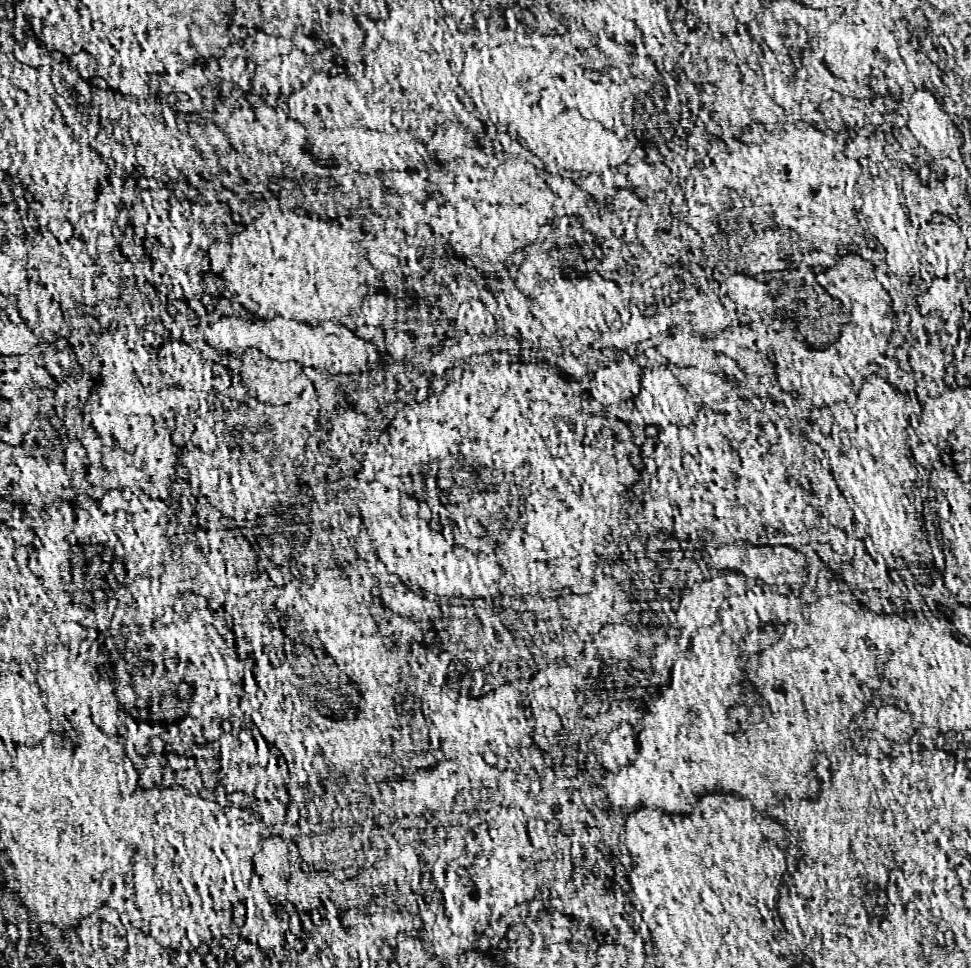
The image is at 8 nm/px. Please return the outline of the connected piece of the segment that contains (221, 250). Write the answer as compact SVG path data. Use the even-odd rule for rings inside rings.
M217 241L211 245L209 249L209 257L211 257L211 267L215 273L223 273L223 265L227 261L227 253L229 253L229 243L225 241Z

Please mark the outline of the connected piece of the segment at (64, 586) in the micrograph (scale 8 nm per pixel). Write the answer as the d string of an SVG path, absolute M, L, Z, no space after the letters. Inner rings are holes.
M107 491L103 497L85 499L79 505L53 505L53 513L43 515L43 535L37 541L33 541L29 549L29 569L39 577L41 585L45 587L49 599L53 601L59 613L77 621L85 629L105 631L113 619L113 599L117 595L115 561L119 561L123 567L123 577L119 577L121 583L129 583L133 577L147 573L149 567L162 563L161 555L169 543L164 536L164 525L165 521L169 521L169 515L171 509L161 499L133 491Z

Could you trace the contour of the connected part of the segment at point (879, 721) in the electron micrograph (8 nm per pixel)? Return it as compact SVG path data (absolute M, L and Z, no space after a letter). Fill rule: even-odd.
M881 705L875 713L873 727L879 733L883 733L887 741L897 741L897 743L905 743L905 739L909 739L913 733L911 721L895 705Z

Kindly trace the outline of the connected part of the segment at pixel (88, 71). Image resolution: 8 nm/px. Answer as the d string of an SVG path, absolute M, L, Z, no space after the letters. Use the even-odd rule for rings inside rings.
M81 51L77 55L73 55L70 59L73 67L79 71L80 75L83 75L87 81L91 81L93 77L97 77L97 63L95 63L95 57L87 51Z

